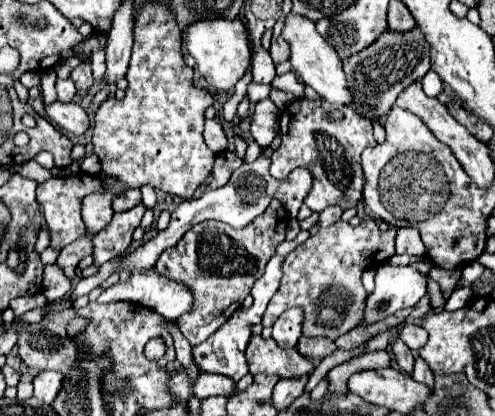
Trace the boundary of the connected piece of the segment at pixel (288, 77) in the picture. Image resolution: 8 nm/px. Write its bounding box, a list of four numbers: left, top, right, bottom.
[272,72,306,98]

